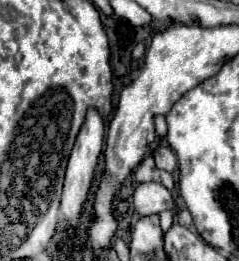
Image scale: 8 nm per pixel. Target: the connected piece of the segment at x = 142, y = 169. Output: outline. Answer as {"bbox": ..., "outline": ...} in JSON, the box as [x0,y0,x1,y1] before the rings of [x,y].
{"bbox":[135,154,173,190],"outline":[[[153,154],[143,158],[143,162],[135,168],[135,176],[141,176],[141,182],[161,182],[169,190],[173,188],[173,176],[169,172],[157,170],[157,166],[153,162]]]}

